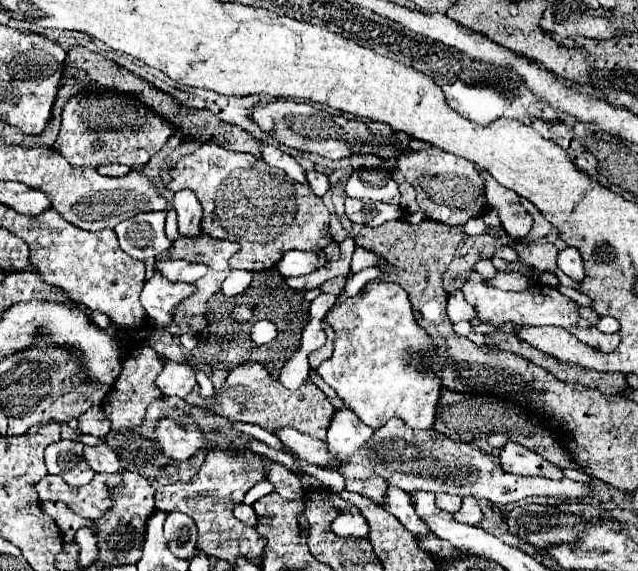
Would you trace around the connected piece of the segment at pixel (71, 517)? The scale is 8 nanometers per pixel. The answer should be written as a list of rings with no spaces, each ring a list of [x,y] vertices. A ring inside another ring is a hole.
[[[43,502],[41,508],[57,522],[63,540],[75,538],[75,532],[81,528],[81,518],[73,510],[69,510],[63,502]]]

